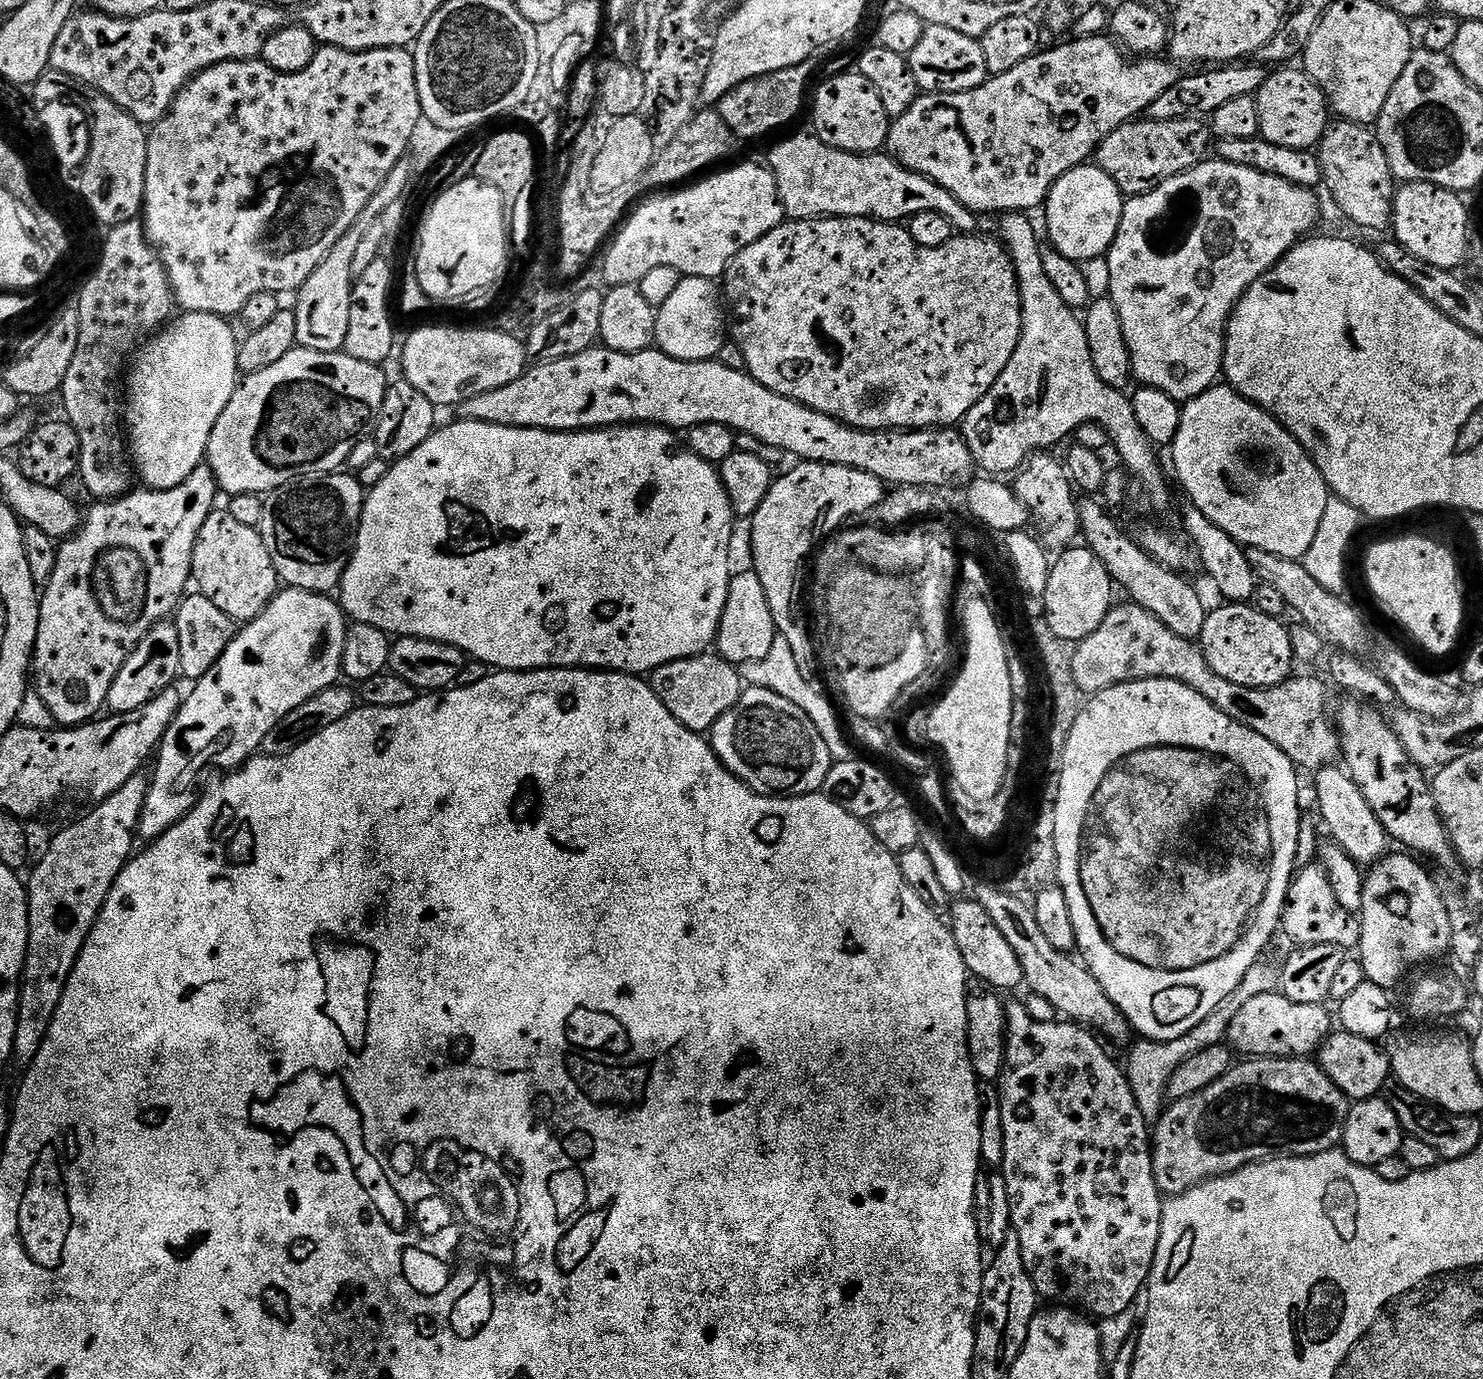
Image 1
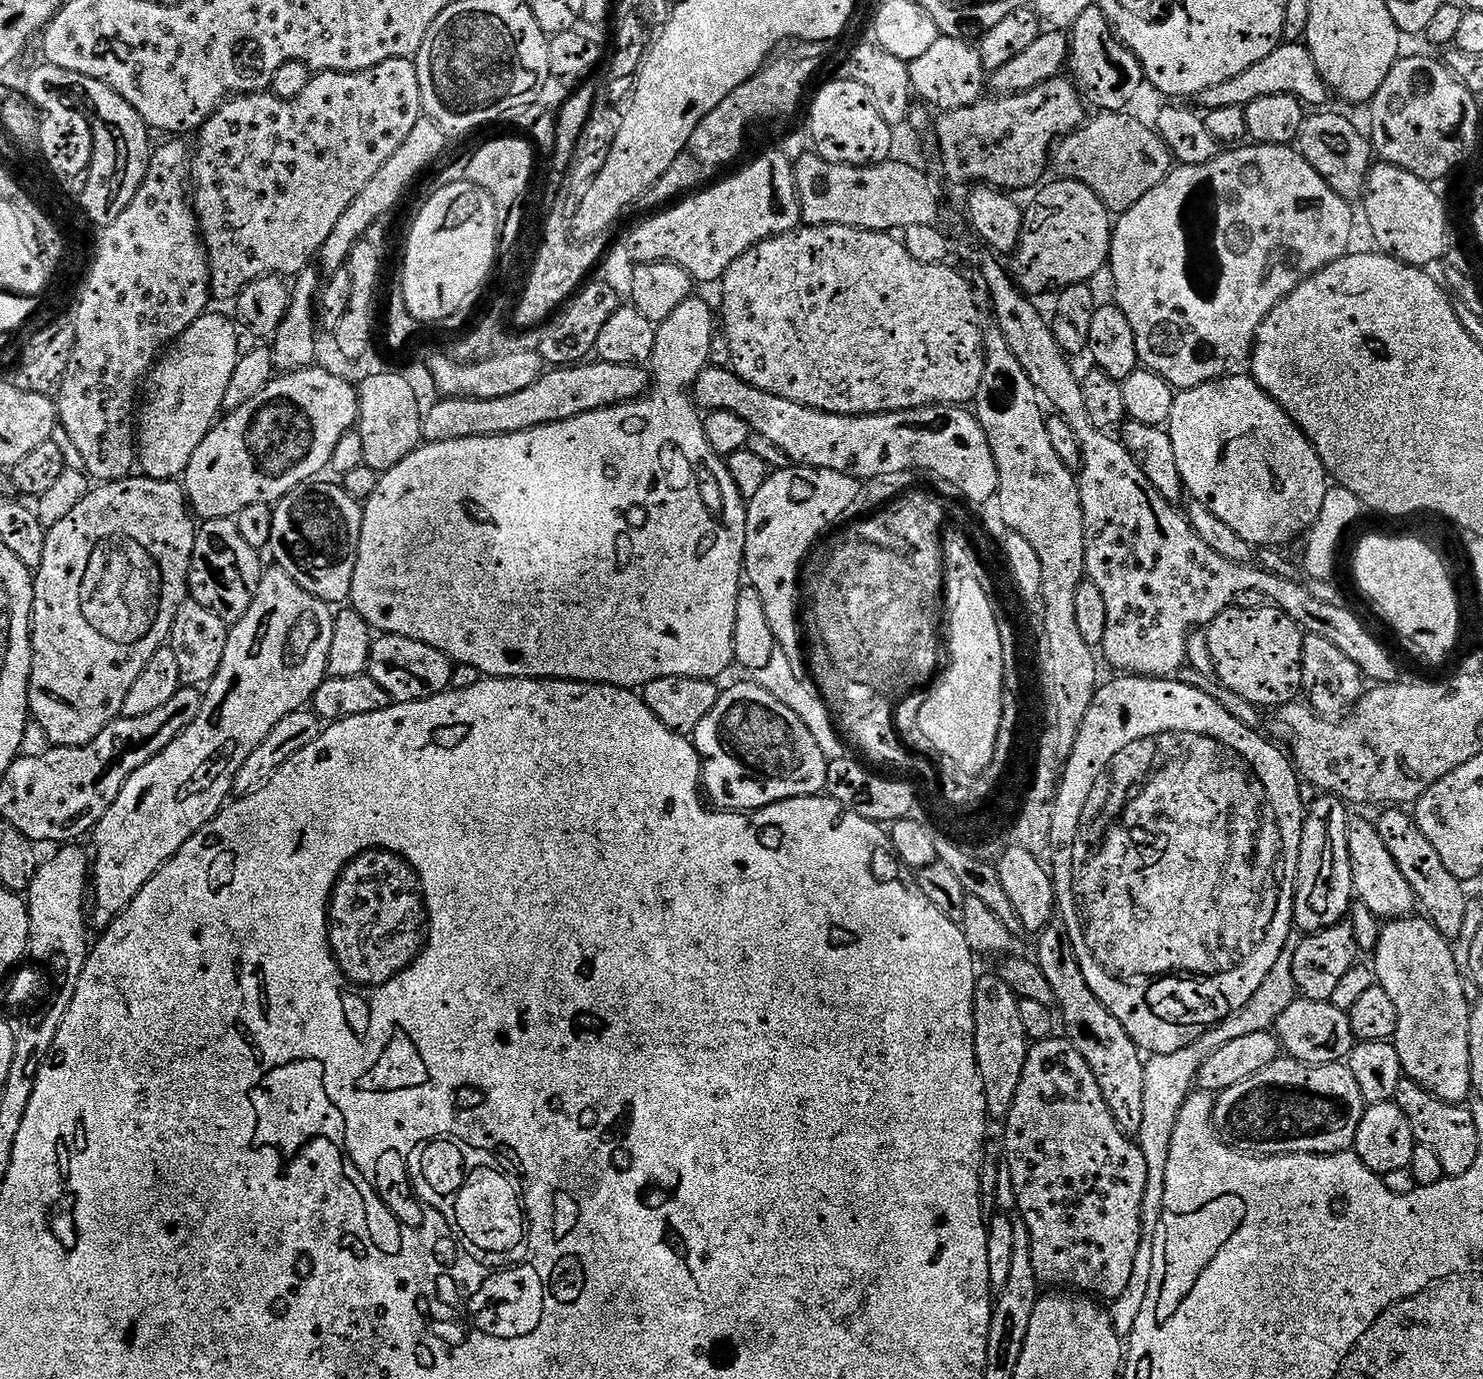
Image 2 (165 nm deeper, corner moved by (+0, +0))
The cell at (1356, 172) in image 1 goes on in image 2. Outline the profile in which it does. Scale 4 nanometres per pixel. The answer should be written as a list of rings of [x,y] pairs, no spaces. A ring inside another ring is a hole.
[[[1320,110],[1317,116],[1309,115],[1300,127],[1298,151],[1318,170],[1323,178],[1340,197],[1349,202],[1356,202],[1364,195],[1368,186],[1368,171],[1374,163],[1374,149],[1367,135],[1360,133],[1350,121],[1336,112]]]

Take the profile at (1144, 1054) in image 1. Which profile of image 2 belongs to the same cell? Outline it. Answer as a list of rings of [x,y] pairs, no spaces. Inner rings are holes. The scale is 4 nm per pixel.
[[[1296,930],[1288,936],[1283,952],[1274,962],[1274,967],[1268,972],[1262,985],[1242,1010],[1223,1017],[1219,1024],[1207,1029],[1194,1045],[1188,1045],[1170,1055],[1151,1055],[1144,1063],[1142,1126],[1138,1133],[1138,1143],[1146,1158],[1146,1194],[1142,1198],[1142,1242],[1138,1246],[1138,1258],[1134,1258],[1134,1274],[1130,1274],[1130,1286],[1126,1286],[1126,1290],[1122,1290],[1119,1298],[1111,1301],[1110,1304],[1112,1325],[1121,1338],[1131,1336],[1134,1322],[1138,1322],[1138,1314],[1142,1311],[1142,1302],[1146,1302],[1150,1278],[1156,1263],[1158,1237],[1161,1235],[1164,1223],[1166,1162],[1170,1162],[1170,1138],[1174,1138],[1174,1126],[1178,1122],[1178,1114],[1182,1106],[1194,1091],[1196,1080],[1194,1072],[1199,1071],[1201,1066],[1199,1059],[1203,1060],[1209,1052],[1215,1051],[1226,1041],[1244,1034],[1267,1031],[1282,1014],[1282,1010],[1286,1010],[1297,999],[1298,993],[1293,978],[1293,960],[1294,950],[1297,949],[1301,939],[1301,933]],[[1195,1056],[1199,1059],[1193,1060]],[[1189,1070],[1192,1070],[1192,1073]]]

